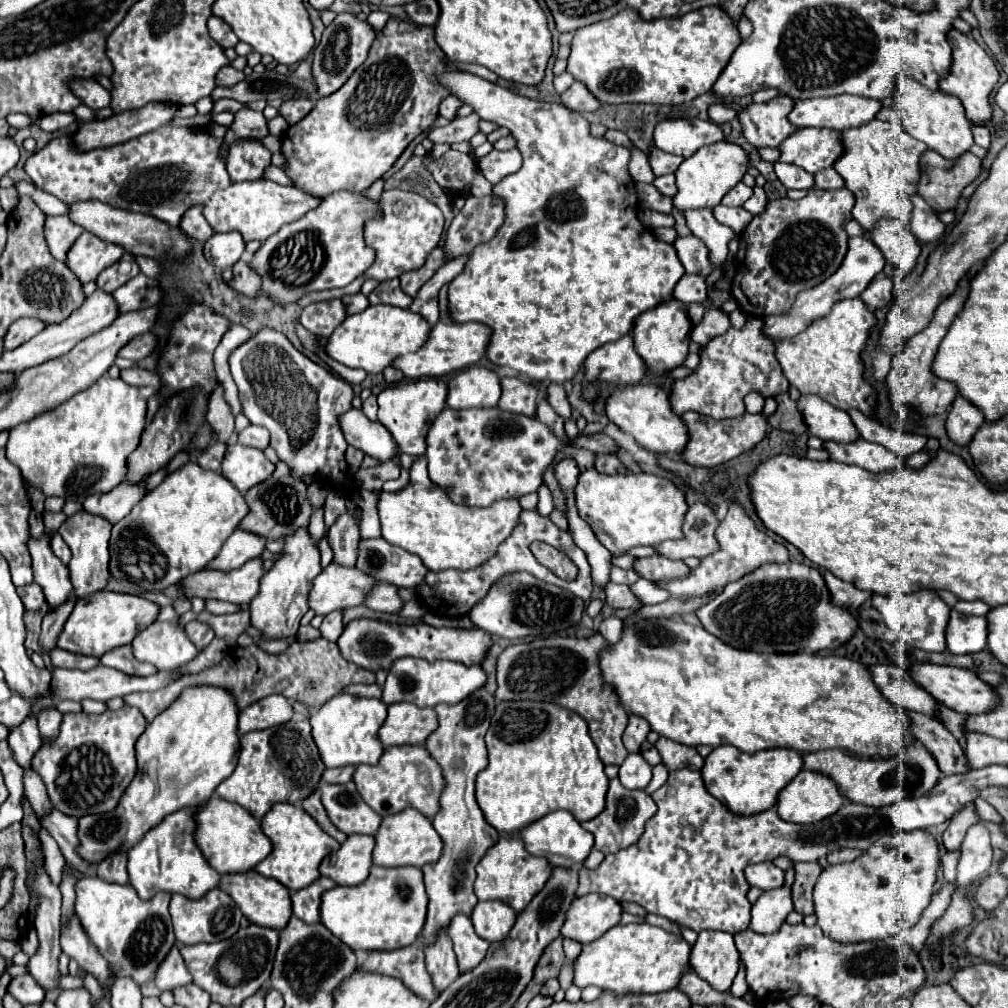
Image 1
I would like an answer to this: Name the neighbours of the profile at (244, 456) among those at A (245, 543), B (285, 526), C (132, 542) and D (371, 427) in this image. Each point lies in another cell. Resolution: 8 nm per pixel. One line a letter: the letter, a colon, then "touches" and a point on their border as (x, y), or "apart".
A: apart
B: touches (256, 484)
C: touches (231, 483)
D: apart

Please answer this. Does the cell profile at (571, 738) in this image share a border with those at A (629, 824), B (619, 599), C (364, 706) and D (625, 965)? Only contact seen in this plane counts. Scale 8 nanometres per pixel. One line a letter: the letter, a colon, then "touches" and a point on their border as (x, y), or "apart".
A: touches (604, 805)
B: apart
C: apart
D: apart

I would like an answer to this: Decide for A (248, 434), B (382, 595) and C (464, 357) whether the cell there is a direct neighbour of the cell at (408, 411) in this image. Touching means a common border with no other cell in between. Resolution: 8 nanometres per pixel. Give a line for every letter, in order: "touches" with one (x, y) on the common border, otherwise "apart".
A: apart
B: apart
C: touches (423, 377)

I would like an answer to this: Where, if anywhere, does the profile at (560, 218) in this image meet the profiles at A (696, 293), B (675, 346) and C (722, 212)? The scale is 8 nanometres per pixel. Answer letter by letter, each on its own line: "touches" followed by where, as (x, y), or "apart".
A: touches (676, 285)
B: touches (648, 311)
C: apart

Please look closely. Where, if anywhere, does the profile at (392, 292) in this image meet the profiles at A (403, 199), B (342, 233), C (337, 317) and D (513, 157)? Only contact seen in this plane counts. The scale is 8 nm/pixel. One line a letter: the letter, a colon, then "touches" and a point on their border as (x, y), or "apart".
A: touches (389, 279)
B: apart
C: apart
D: apart

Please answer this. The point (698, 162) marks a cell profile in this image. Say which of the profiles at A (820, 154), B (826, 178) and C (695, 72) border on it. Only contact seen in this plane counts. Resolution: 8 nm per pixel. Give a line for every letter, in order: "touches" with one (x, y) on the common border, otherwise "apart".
A: apart
B: apart
C: apart

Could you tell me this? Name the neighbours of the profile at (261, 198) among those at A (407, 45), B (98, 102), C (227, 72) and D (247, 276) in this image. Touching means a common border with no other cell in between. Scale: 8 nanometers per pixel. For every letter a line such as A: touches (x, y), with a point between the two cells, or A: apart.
A: touches (308, 192)
B: apart
C: apart
D: apart

